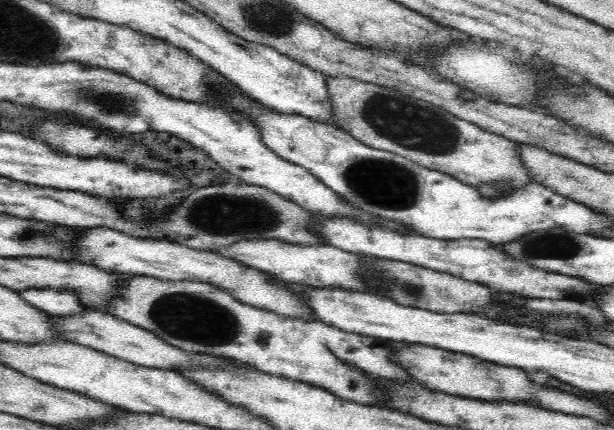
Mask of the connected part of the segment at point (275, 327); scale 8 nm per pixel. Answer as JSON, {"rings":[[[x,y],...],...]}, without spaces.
{"rings":[[[133,275],[121,284],[119,290],[122,298],[116,298],[109,308],[109,313],[120,320],[135,324],[153,332],[164,342],[177,346],[188,352],[215,354],[245,362],[258,371],[272,375],[308,383],[326,389],[342,401],[354,401],[356,404],[389,408],[391,400],[389,392],[379,384],[380,379],[373,378],[365,370],[336,358],[324,338],[330,336],[331,326],[320,321],[304,321],[302,319],[282,317],[272,311],[258,310],[256,307],[237,302],[231,294],[204,282],[194,281],[162,281],[162,279]]]}

